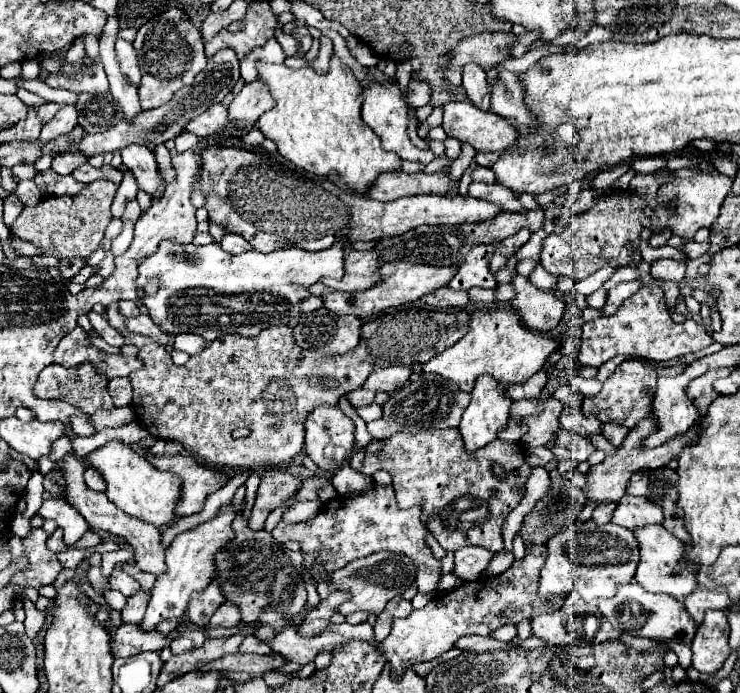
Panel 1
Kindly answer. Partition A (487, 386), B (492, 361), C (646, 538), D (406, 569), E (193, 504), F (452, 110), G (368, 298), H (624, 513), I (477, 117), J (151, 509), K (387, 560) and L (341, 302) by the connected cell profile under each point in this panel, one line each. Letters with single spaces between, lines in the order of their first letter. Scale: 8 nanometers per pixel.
A
B
C
D K
E
F I
G L
H
J

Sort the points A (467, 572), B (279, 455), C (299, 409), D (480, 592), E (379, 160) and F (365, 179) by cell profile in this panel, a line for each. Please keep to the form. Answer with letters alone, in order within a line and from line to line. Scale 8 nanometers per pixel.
A
B C
D
E F

